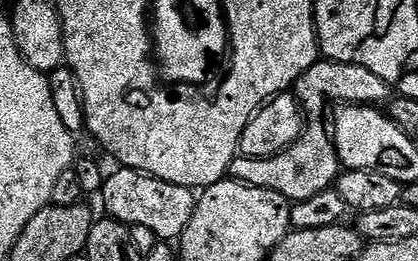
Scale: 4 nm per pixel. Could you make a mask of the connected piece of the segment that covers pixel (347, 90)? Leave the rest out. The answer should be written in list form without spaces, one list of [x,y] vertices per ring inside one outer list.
[[[320,59],[313,67],[309,67],[309,71],[305,71],[305,75],[299,77],[293,86],[293,92],[299,98],[305,114],[303,133],[288,149],[283,149],[272,157],[236,156],[229,170],[230,176],[243,185],[277,191],[277,195],[292,203],[313,199],[313,195],[321,195],[321,191],[332,188],[339,180],[341,164],[335,149],[335,139],[328,118],[327,121],[323,118],[327,101],[370,106],[379,103],[375,101],[383,101],[387,96],[392,96],[393,90],[385,83],[385,79],[381,79],[381,75],[373,75],[373,71],[365,67]]]

